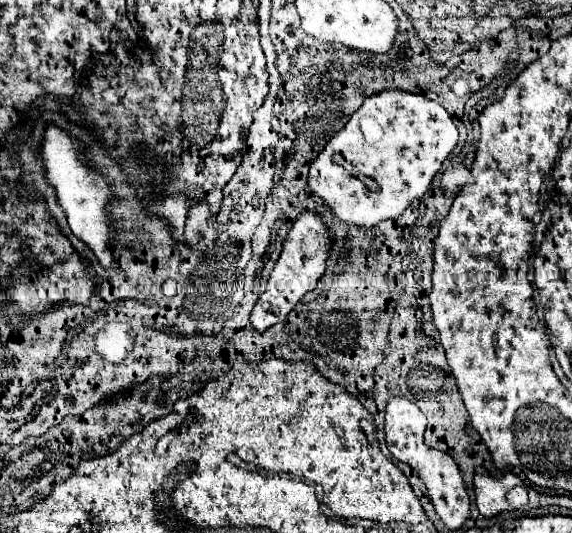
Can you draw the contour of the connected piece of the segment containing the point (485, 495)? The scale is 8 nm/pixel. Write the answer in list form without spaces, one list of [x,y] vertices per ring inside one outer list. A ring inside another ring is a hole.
[[[485,467],[475,469],[475,499],[481,515],[493,517],[501,511],[509,509],[507,503],[507,491],[515,485],[523,485],[519,475],[505,473],[503,477],[491,477]]]

